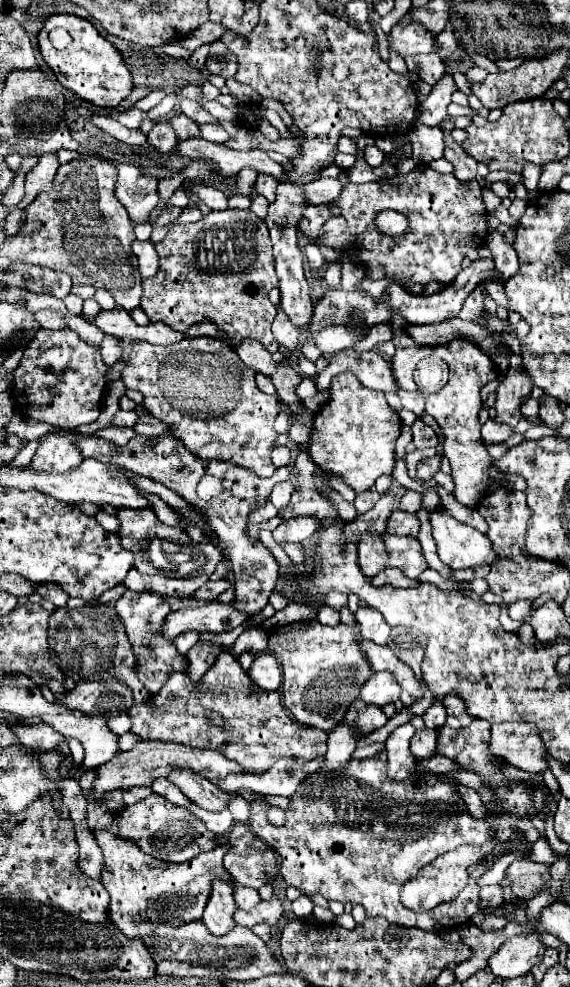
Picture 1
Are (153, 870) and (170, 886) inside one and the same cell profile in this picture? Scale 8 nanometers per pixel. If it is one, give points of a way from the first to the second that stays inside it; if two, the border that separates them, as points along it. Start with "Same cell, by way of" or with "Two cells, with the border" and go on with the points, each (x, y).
Same cell, by way of (156, 885)

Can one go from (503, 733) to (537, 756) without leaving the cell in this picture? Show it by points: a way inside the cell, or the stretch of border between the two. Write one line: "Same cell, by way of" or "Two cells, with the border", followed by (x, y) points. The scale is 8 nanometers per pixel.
Same cell, by way of (512, 754)

